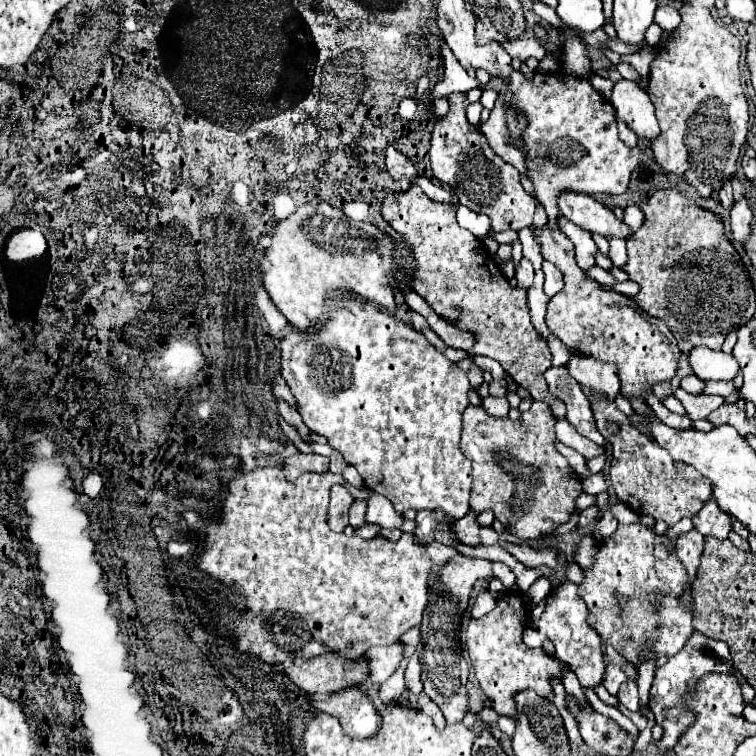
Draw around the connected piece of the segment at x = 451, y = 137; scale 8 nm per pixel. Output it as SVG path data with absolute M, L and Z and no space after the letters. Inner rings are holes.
M450 93L448 95L450 111L438 119L432 129L432 147L430 147L430 161L432 171L438 181L456 181L454 193L458 195L460 205L476 213L484 213L490 217L492 231L520 231L532 225L534 215L534 197L528 195L522 185L518 171L500 159L494 149L488 145L486 137L482 135L480 127L470 125L466 119L466 95L464 93ZM442 173L450 177L442 177Z

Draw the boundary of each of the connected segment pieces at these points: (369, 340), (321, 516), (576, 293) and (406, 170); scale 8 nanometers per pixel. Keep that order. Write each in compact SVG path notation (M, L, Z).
M336 297L330 301L330 315L324 323L320 323L316 327L318 331L312 333L310 329L300 333L300 331L292 331L288 333L282 341L280 341L280 375L286 379L294 401L296 401L296 409L302 415L302 421L306 423L306 427L318 435L324 435L328 439L328 445L336 451L340 451L346 459L348 465L356 467L360 477L364 479L364 485L368 489L372 489L374 493L384 495L396 509L396 513L404 513L406 509L430 509L430 511L442 511L446 517L450 519L460 519L464 517L470 507L468 507L468 499L470 499L470 485L472 485L472 467L468 457L462 455L460 451L460 433L462 433L462 413L468 407L468 391L470 391L470 383L466 377L466 371L462 371L456 363L448 361L436 347L430 345L430 341L418 333L414 327L410 327L408 323L396 319L392 313L388 313L386 309L380 309L376 305L372 305L370 301L358 301L358 299L344 299L344 297Z
M264 467L264 469L254 469L254 471L248 471L248 473L242 473L240 477L234 477L228 483L228 495L226 495L224 505L222 505L220 521L210 523L208 529L206 529L204 553L198 557L196 567L204 575L208 575L208 577L212 577L212 579L216 579L216 581L220 581L220 583L224 583L228 587L234 587L236 593L246 597L246 609L244 609L240 621L236 621L236 625L234 625L234 629L232 629L232 633L228 637L234 641L238 651L242 651L242 653L246 653L250 657L256 657L262 663L288 665L296 657L312 659L312 657L322 655L324 651L338 653L344 659L356 659L356 657L364 655L374 645L392 645L392 643L396 643L402 633L406 633L408 629L420 625L420 621L422 621L422 613L424 613L424 609L428 605L428 575L430 573L438 575L442 571L442 567L446 565L446 561L450 557L458 555L458 551L454 547L440 545L438 541L434 541L434 543L430 543L426 547L414 545L414 535L412 533L402 533L402 537L396 543L386 541L382 537L374 537L374 539L368 539L368 541L366 539L344 539L342 533L334 533L326 523L330 487L336 485L336 483L344 483L344 479L342 479L342 475L334 475L330 471L326 471L326 473L304 473L296 481L286 481L280 467Z
M544 225L540 229L534 229L534 239L540 243L542 257L554 263L562 271L566 281L564 289L556 293L548 303L548 327L572 351L590 355L604 363L614 363L618 367L618 375L622 381L620 391L624 397L652 393L650 387L654 383L672 379L678 367L680 351L675 337L665 323L648 314L642 317L642 311L637 309L632 297L614 291L604 291L596 281L586 279L584 271L576 265L572 241L568 241L568 237L560 229L550 229L548 225Z
M392 145L386 147L386 161L384 161L384 163L386 163L388 173L390 173L394 179L406 177L406 179L410 181L410 179L418 177L412 161L410 161L406 155L402 155L400 151L396 151Z

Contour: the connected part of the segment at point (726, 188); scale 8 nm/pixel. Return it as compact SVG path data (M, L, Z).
M726 181L726 183L720 187L720 191L718 191L718 199L720 199L720 203L722 203L724 209L730 209L730 203L734 203L730 181Z

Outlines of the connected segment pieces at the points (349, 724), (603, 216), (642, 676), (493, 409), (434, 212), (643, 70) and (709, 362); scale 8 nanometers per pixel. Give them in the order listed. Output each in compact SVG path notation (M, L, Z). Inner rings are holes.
M348 688L332 693L326 701L313 701L318 712L330 713L354 739L372 737L380 727L380 715L372 701L361 690Z
M576 191L560 193L558 209L564 217L568 217L570 221L574 221L576 225L580 225L590 233L600 233L604 237L620 237L620 239L630 237L630 229L592 195Z
M644 661L642 665L638 665L638 689L640 689L640 705L648 707L648 691L652 687L652 679L654 679L654 661Z
M482 397L482 407L490 413L490 415L494 415L494 417L502 417L502 405L508 405L508 401L506 401L506 397Z
M416 185L404 193L384 197L384 221L388 221L388 225L400 233L404 243L412 249L414 269L412 273L404 271L404 275L410 277L410 289L424 297L426 303L450 325L474 335L476 343L466 351L468 357L486 355L496 359L516 385L528 389L532 399L546 401L554 417L562 419L566 415L566 405L558 397L552 397L542 377L552 365L552 355L530 321L526 289L512 287L492 255L484 249L482 241L472 237L470 231L460 229L456 223L456 209L458 207L452 203L428 199Z
M644 47L642 51L638 53L632 53L632 55L622 55L624 61L628 61L640 77L646 77L648 75L648 69L650 69L650 61L654 59L654 47Z
M694 347L690 351L690 367L696 377L702 377L702 381L710 379L732 381L740 371L740 365L732 355L712 351L708 347Z

